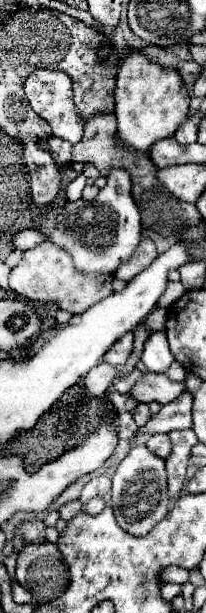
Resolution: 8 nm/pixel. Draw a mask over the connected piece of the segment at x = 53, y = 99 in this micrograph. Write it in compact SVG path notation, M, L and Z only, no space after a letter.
M35 69L25 81L25 95L27 95L33 111L51 125L55 137L61 137L73 145L83 137L83 123L73 105L73 89L71 89L71 79L67 73Z

